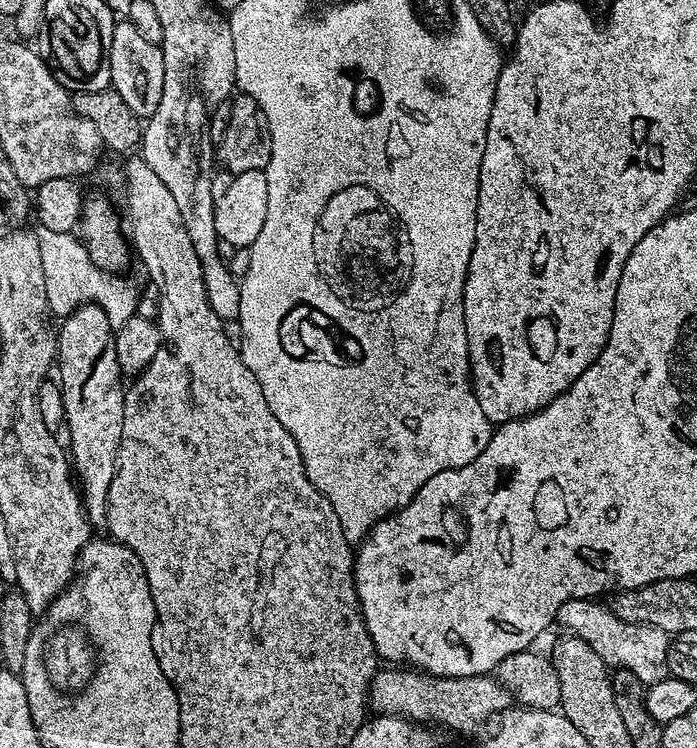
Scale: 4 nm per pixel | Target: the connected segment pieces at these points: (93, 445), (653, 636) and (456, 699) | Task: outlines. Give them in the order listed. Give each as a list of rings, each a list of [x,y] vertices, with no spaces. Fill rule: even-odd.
[[[85,303],[74,308],[58,324],[58,372],[60,368],[60,400],[64,403],[64,420],[68,423],[67,447],[70,449],[70,464],[78,481],[84,514],[93,529],[106,525],[106,506],[110,494],[110,482],[114,482],[116,451],[122,438],[122,410],[124,409],[125,381],[118,366],[116,338],[107,322],[106,314],[95,303]]]
[[[596,598],[586,600],[567,600],[558,610],[555,623],[564,627],[565,633],[582,638],[586,646],[591,646],[594,654],[602,658],[613,669],[625,668],[635,674],[646,686],[664,680],[670,674],[668,670],[669,633],[654,626],[622,622],[612,613],[607,603]]]
[[[400,666],[385,668],[388,668],[385,672],[384,669],[377,671],[368,687],[367,703],[373,713],[381,716],[402,716],[424,726],[429,725],[430,720],[437,720],[458,732],[476,732],[488,719],[489,723],[513,703],[512,695],[491,675],[454,678],[430,676],[426,672],[405,670]]]

